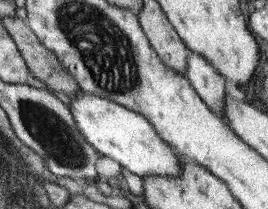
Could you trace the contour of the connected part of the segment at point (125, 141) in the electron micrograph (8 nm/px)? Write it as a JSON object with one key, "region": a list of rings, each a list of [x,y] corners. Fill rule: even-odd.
{"region":[[[87,91],[79,93],[77,99],[71,99],[68,109],[79,131],[100,156],[119,162],[141,177],[177,176],[180,172],[181,155],[159,137],[157,130],[142,114]]]}

